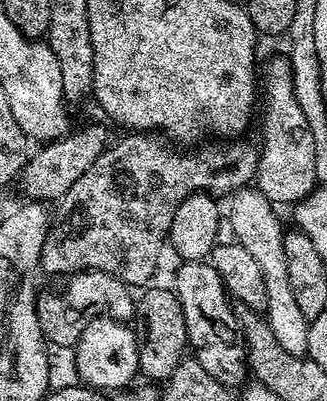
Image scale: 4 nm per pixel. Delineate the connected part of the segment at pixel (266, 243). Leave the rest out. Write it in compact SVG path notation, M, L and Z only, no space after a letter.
M244 188L230 195L231 230L234 241L239 242L257 260L261 267L261 276L265 276L265 296L267 309L265 319L276 337L276 344L295 357L307 354L309 344L309 319L301 313L297 299L293 297L293 288L289 285L289 272L285 269L285 244L283 235L285 226L279 223L275 215L276 207L258 188Z

